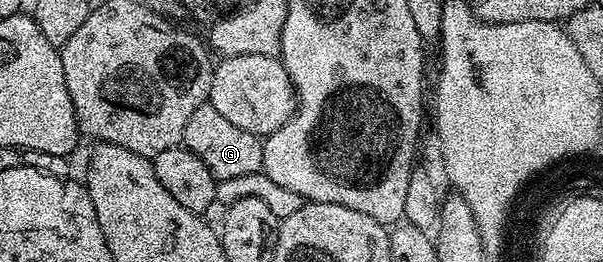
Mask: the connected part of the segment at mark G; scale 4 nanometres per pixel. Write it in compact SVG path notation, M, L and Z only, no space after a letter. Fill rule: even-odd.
M205 102L191 113L187 121L187 129L183 129L183 146L207 165L218 181L231 177L247 177L247 173L255 173L263 168L263 149L265 144L262 136L251 133L247 129L239 129L232 121L227 121L219 109Z

